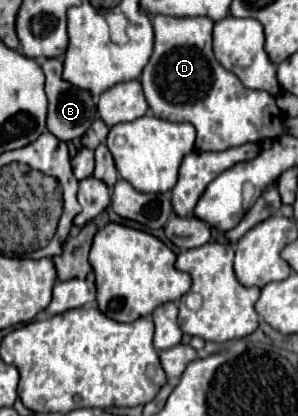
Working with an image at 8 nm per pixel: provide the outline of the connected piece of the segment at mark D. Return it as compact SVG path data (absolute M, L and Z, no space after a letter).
M154 17L154 53L146 63L140 83L144 97L154 117L166 121L188 121L196 127L194 151L226 151L226 147L240 147L242 143L258 143L262 139L276 139L282 135L282 111L274 97L266 91L250 91L240 79L226 71L212 53L212 21L206 17Z

